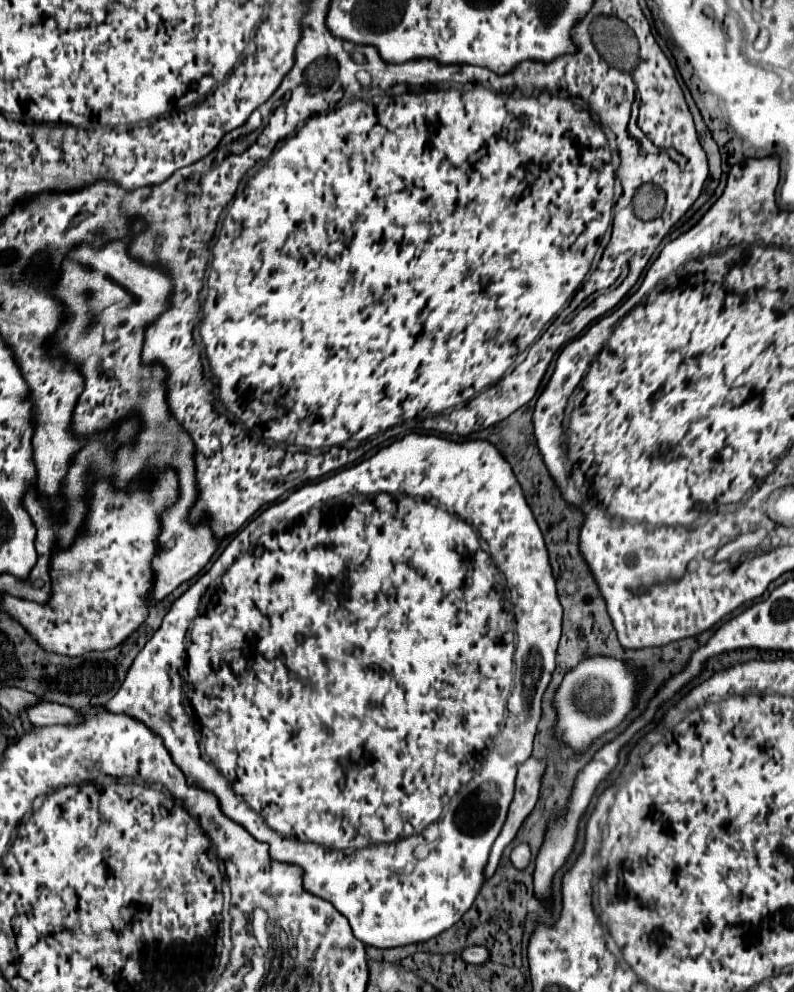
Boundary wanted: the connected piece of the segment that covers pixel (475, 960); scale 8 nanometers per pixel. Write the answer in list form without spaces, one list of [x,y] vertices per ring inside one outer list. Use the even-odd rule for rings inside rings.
[[[469,946],[461,952],[461,958],[469,964],[483,964],[489,962],[489,950],[485,946]]]

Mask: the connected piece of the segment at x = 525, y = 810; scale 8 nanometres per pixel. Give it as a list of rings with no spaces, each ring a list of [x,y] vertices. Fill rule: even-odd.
[[[527,760],[519,766],[519,774],[517,774],[517,782],[515,782],[515,796],[509,806],[509,814],[507,814],[507,820],[501,828],[501,834],[497,836],[497,840],[491,848],[491,854],[489,854],[485,872],[483,872],[485,880],[489,880],[493,876],[505,846],[511,844],[511,840],[515,838],[523,820],[533,810],[533,806],[539,798],[539,782],[541,782],[543,770],[545,770],[545,762],[541,762],[541,760]]]

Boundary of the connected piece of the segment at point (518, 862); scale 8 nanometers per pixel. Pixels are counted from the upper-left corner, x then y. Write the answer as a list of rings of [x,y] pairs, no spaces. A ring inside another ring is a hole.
[[[519,844],[519,846],[515,846],[513,852],[511,852],[511,862],[513,862],[513,866],[519,868],[519,870],[527,868],[529,862],[531,862],[531,848],[529,848],[529,844]]]

